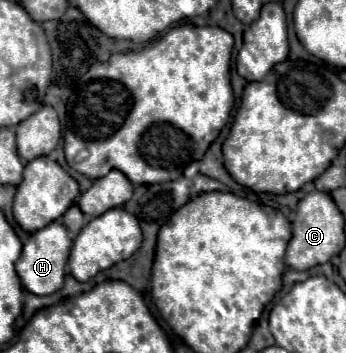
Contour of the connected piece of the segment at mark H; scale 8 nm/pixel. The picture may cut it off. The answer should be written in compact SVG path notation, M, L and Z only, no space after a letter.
M54 221L48 227L32 233L22 249L20 259L16 261L16 273L22 279L24 289L28 289L34 295L52 295L58 289L62 289L70 249L72 249L72 239L68 237L66 227L60 221Z

